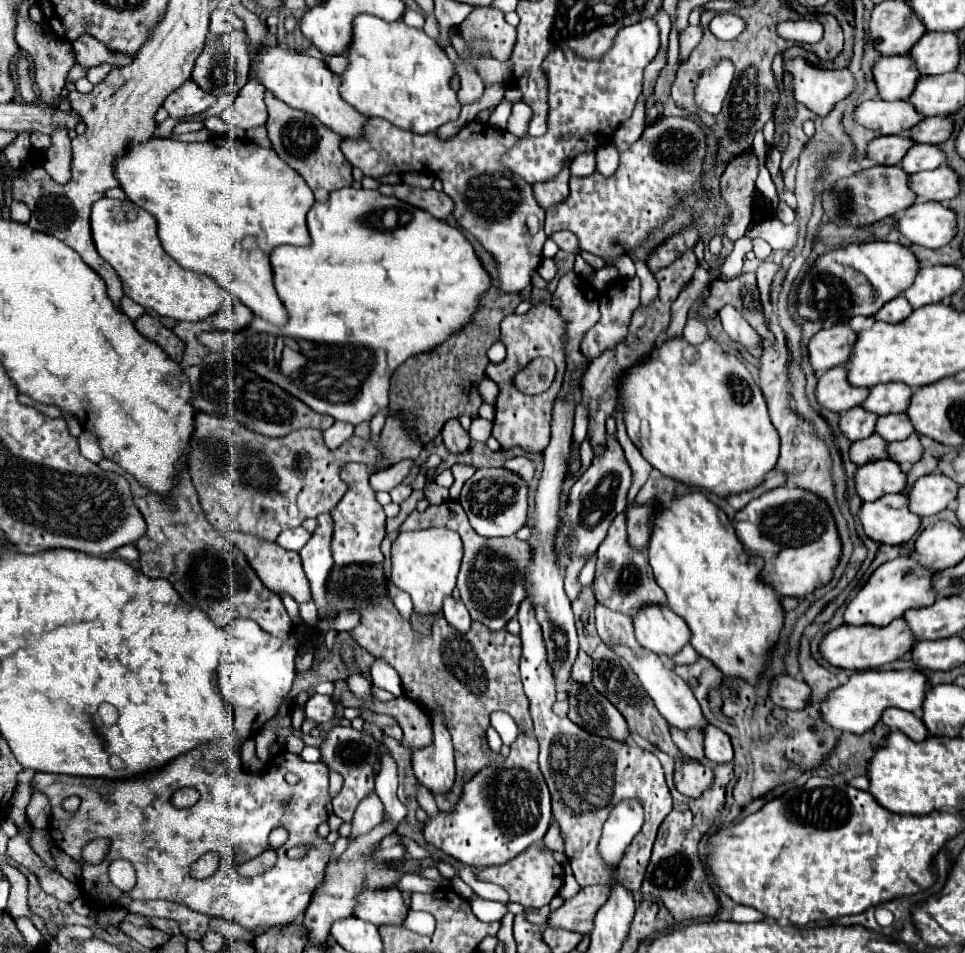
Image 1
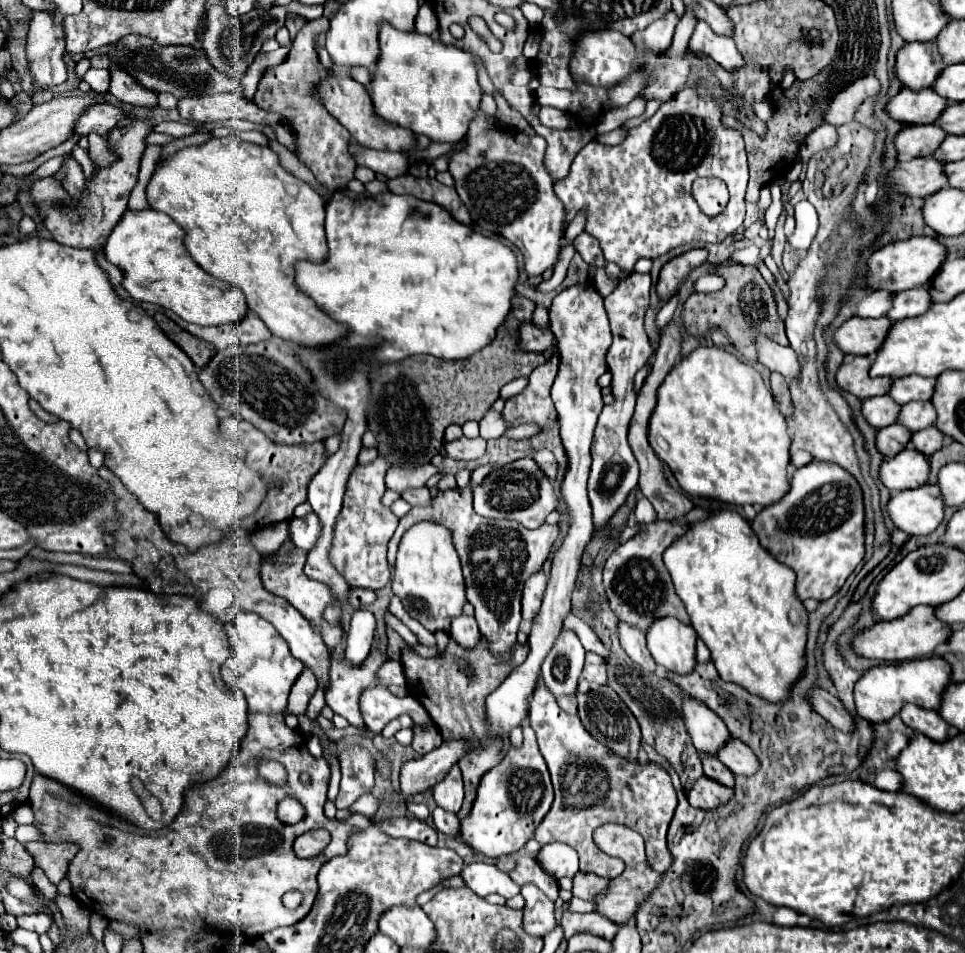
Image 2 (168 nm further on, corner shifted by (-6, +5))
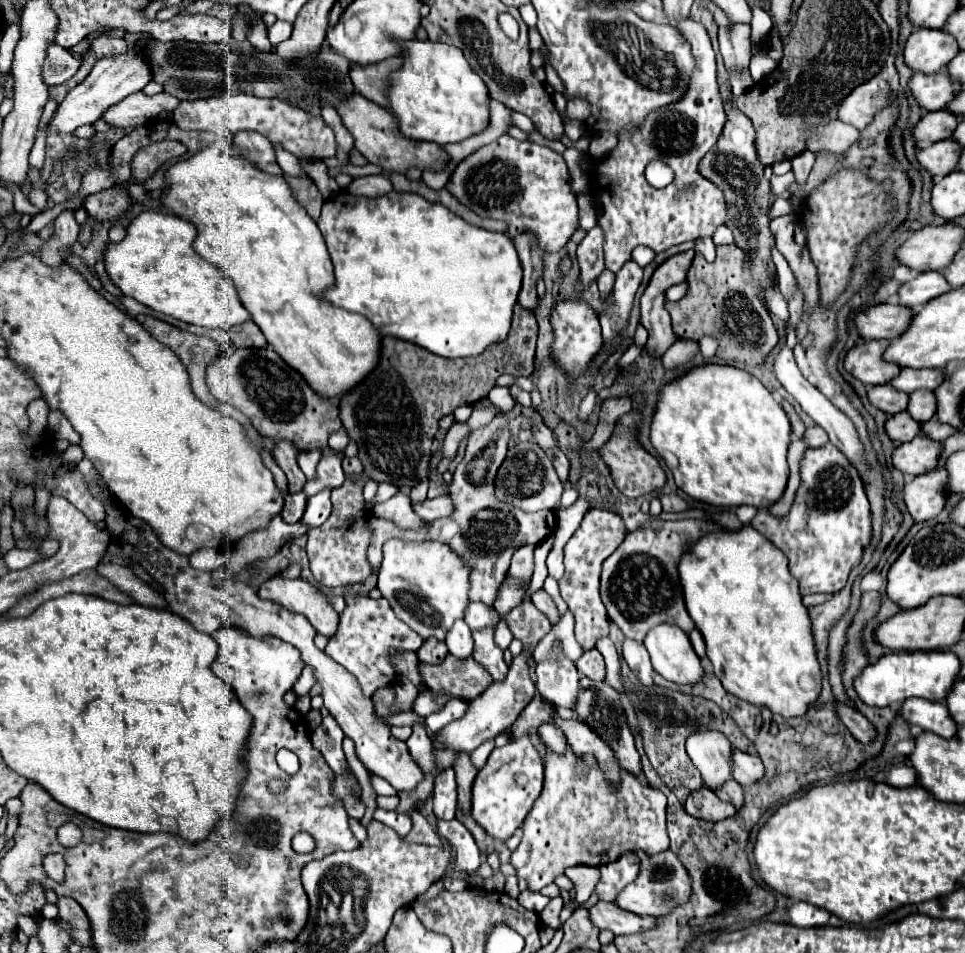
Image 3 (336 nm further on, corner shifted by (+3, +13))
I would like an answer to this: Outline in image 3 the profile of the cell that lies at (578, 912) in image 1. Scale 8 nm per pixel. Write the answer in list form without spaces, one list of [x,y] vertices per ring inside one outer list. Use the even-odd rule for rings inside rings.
[[[636,850],[636,856],[640,858],[640,872],[638,872],[636,880],[630,882],[616,896],[614,904],[618,904],[622,910],[628,910],[628,912],[634,912],[640,916],[658,918],[658,914],[668,914],[668,910],[672,910],[672,906],[676,906],[676,902],[684,902],[684,898],[688,898],[688,890],[690,890],[688,874],[686,874],[684,866],[680,866],[680,860],[676,858],[676,854],[666,850],[664,854],[648,856],[642,850]]]

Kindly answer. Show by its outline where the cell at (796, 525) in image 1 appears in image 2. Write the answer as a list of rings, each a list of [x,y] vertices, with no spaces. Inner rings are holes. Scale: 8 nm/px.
[[[809,462],[791,476],[791,490],[777,504],[763,508],[751,522],[763,548],[797,574],[801,600],[827,600],[837,594],[865,556],[863,492],[853,474],[833,462]]]

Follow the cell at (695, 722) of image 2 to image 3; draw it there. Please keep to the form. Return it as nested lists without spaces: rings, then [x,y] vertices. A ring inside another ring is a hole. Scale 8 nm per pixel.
[[[698,730],[686,740],[686,752],[692,758],[694,766],[700,770],[704,786],[716,790],[722,782],[726,782],[730,772],[730,742],[718,730]]]

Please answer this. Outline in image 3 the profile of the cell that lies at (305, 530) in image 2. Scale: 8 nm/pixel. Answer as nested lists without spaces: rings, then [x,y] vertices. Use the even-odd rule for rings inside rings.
[[[322,490],[320,494],[308,498],[306,510],[304,510],[304,516],[302,516],[300,522],[302,522],[306,528],[318,528],[320,524],[326,522],[330,510],[332,510],[330,490]]]

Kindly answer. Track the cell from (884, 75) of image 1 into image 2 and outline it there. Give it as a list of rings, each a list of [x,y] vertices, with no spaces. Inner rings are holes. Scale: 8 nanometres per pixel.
[[[913,42],[905,44],[895,62],[897,78],[911,90],[933,86],[937,76],[943,72],[945,62],[935,42]]]

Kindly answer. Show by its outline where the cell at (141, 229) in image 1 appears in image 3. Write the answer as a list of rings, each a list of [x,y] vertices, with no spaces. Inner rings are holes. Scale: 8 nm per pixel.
[[[146,210],[128,224],[124,240],[106,244],[106,272],[124,296],[182,322],[226,330],[246,322],[250,314],[242,306],[232,280],[194,252],[194,238],[196,228],[190,222],[166,212]]]

